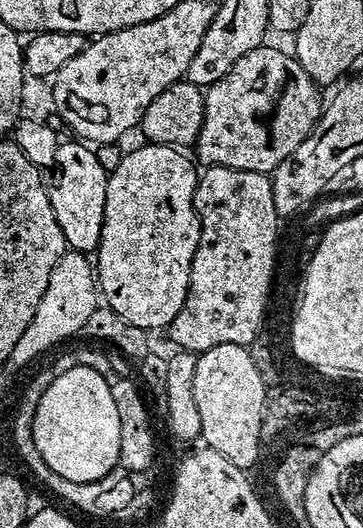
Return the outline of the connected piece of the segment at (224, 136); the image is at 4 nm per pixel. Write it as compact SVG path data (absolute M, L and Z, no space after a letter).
M268 47L255 48L250 50L250 54L238 58L226 75L208 85L204 92L204 117L194 145L195 159L201 165L221 164L227 168L271 174L287 156L292 156L294 150L298 150L298 146L320 120L321 89L316 81L308 77L300 64L293 63L289 57L288 61L278 49Z

